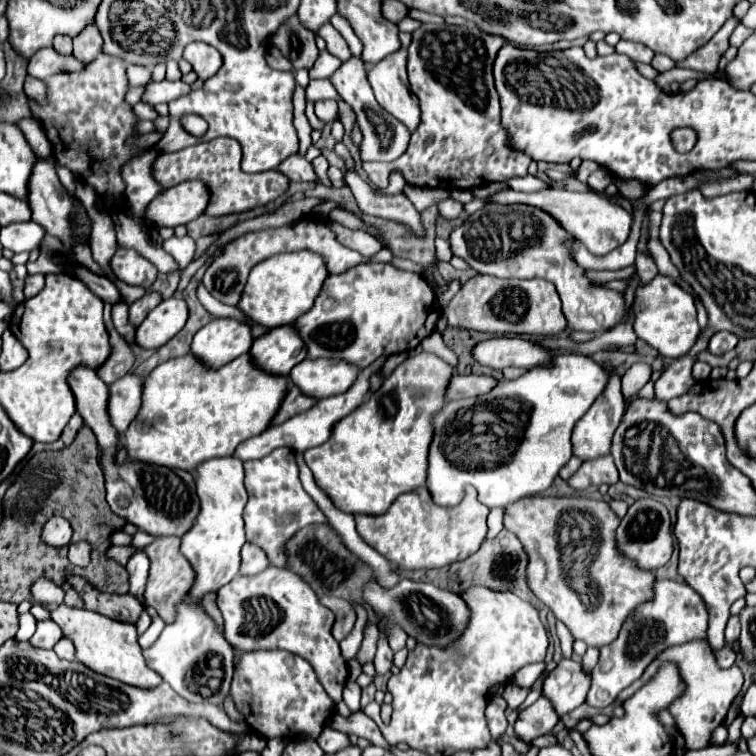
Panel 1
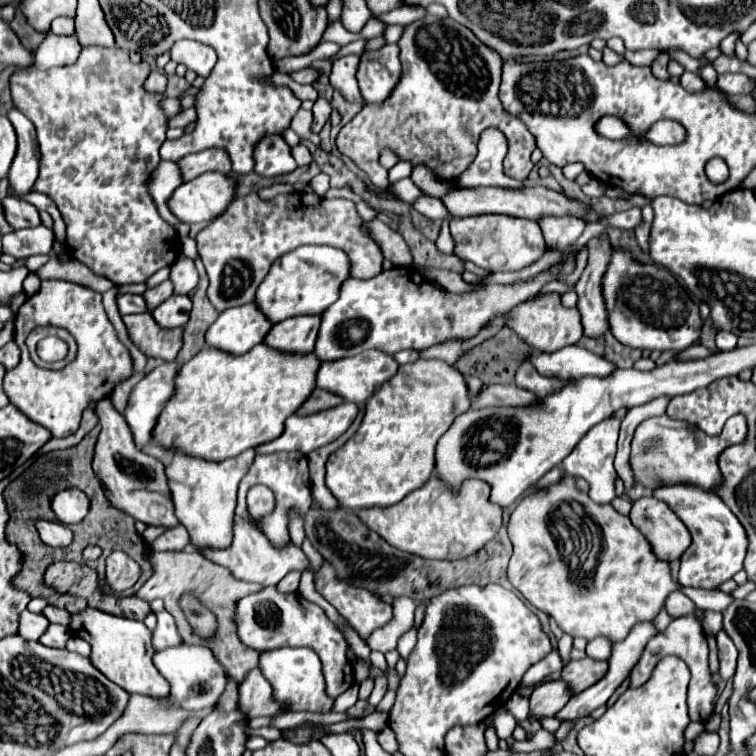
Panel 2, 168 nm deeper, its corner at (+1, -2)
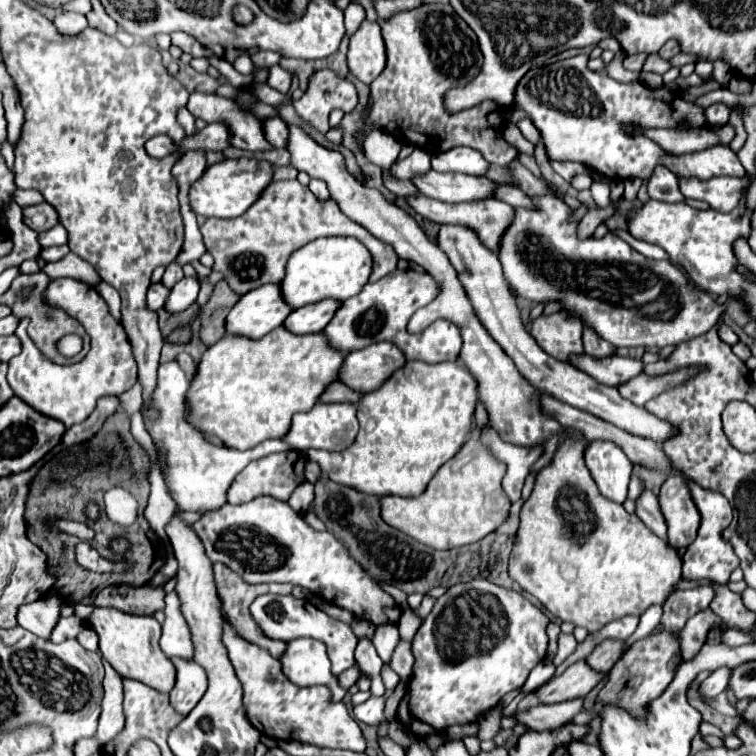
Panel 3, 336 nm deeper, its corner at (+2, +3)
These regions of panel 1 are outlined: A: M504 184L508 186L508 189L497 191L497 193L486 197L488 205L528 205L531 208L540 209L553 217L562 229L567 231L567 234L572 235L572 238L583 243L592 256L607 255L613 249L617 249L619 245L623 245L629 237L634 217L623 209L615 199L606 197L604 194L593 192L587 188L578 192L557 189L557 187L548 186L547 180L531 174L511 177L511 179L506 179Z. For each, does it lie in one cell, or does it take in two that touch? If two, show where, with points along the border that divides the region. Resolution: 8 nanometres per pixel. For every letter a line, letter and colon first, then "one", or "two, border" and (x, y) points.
A: two, border (548, 187), (531, 192), (514, 190), (512, 188), (508, 189)

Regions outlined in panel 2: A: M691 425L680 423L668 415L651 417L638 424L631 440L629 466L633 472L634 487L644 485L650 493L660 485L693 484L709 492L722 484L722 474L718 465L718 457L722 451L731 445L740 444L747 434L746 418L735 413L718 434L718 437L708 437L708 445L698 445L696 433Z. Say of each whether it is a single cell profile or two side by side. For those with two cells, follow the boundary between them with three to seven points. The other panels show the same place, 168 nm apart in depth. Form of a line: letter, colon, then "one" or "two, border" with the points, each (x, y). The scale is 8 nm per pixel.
A: one

